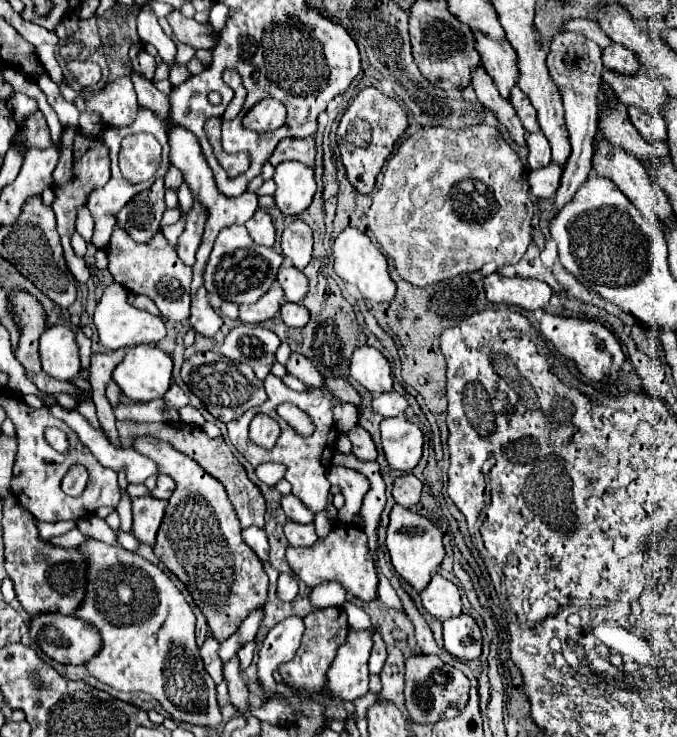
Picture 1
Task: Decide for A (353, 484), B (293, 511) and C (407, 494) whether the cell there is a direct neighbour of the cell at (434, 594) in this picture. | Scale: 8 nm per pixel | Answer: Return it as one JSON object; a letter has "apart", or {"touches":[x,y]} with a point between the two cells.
{"A":"apart","B":"apart","C":"apart"}

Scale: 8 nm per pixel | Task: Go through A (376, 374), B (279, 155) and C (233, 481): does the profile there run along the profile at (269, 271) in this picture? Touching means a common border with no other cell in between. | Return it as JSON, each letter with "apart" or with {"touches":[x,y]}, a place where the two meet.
{"A":"apart","B":"apart","C":"apart"}

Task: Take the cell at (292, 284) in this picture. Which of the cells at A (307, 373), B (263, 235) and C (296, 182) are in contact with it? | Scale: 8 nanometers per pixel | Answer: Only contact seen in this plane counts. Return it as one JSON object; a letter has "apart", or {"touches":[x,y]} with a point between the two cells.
{"A":"apart","B":"apart","C":"apart"}

